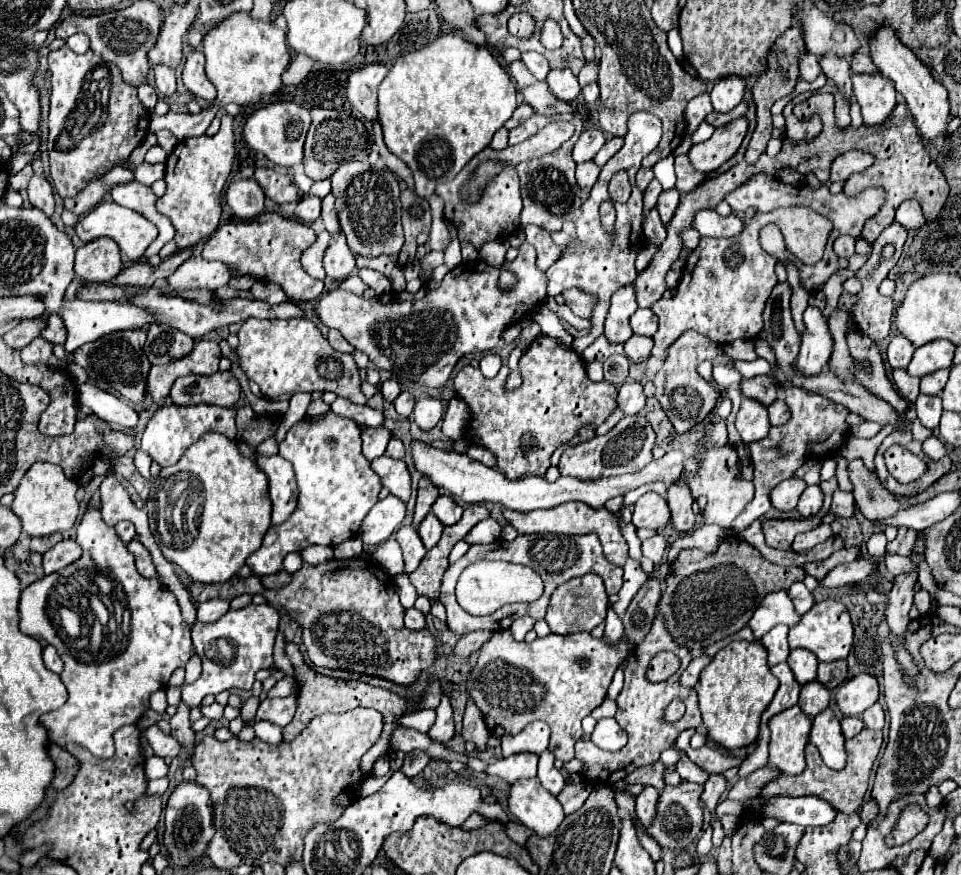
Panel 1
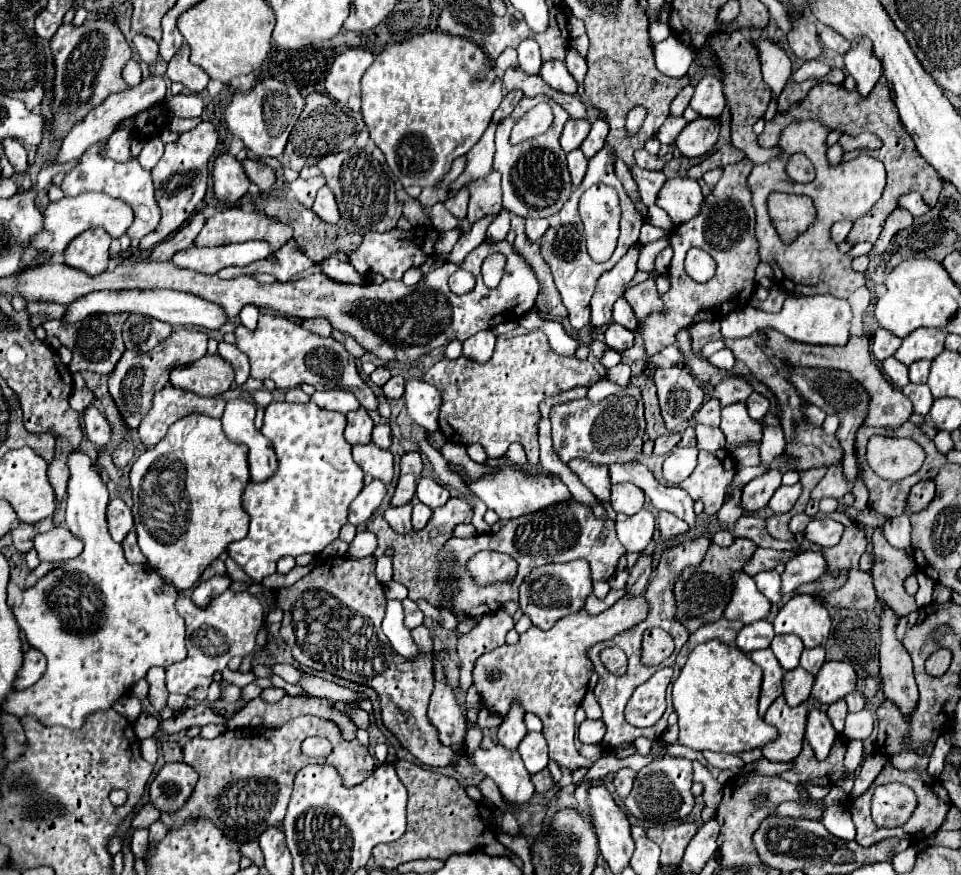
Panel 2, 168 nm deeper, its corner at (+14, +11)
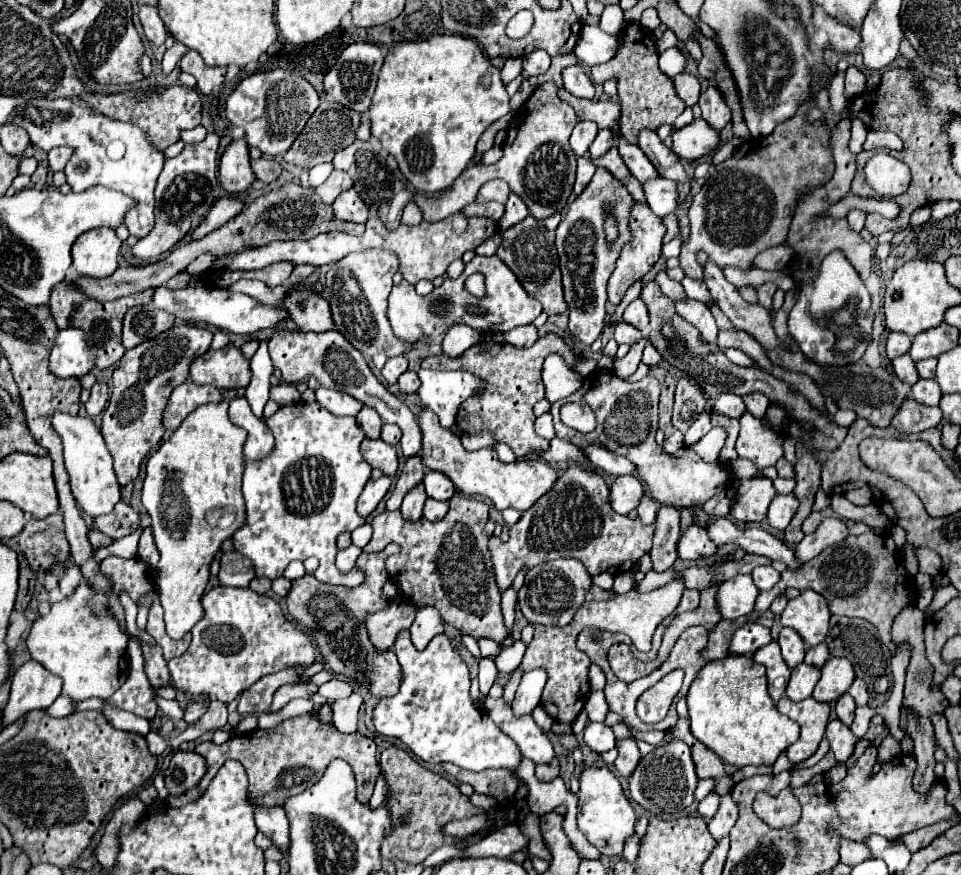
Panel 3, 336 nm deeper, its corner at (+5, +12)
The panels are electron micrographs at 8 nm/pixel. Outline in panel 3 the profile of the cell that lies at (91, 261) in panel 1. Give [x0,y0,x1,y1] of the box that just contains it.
[73,229,121,277]

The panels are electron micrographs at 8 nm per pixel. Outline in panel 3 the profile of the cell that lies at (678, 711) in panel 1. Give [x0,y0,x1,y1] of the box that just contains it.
[637,671,683,723]

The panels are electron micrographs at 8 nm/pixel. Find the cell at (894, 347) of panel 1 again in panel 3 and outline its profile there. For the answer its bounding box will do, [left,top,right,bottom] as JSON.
[887,333,911,359]

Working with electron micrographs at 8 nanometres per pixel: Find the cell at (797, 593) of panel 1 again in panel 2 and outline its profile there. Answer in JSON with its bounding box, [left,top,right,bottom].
[754,570,782,606]

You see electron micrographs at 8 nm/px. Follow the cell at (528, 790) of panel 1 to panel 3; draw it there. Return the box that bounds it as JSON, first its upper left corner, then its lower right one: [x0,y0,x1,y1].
[373,631,521,771]

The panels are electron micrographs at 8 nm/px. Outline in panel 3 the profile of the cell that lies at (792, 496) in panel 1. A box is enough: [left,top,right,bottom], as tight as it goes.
[731,477,777,523]

